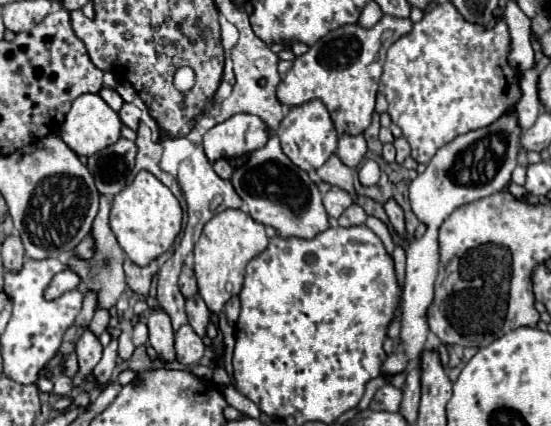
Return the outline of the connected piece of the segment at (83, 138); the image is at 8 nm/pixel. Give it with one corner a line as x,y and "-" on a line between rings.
83,94
79,96
71,110
65,116
65,122
61,124
61,140
79,156
91,156
111,144
115,144
121,138
121,118
115,110
109,108
109,104
99,94

